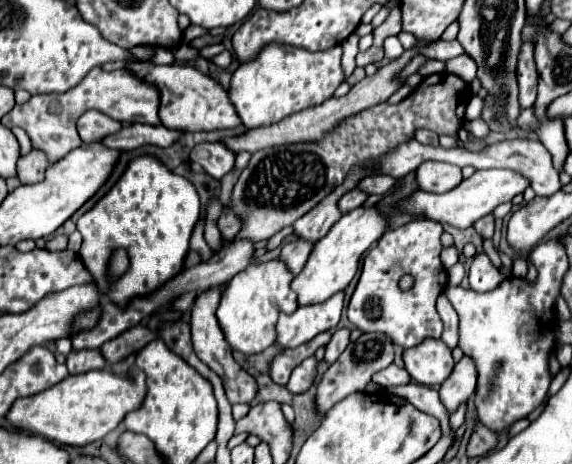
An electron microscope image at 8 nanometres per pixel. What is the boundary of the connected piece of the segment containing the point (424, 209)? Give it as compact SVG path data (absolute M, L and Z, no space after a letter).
M485 169L485 171L475 171L469 179L463 179L455 189L441 195L417 189L413 195L397 203L397 211L407 215L423 215L425 219L447 223L457 229L469 229L477 219L489 215L497 205L511 201L517 193L523 193L527 185L529 185L527 179L511 169Z

